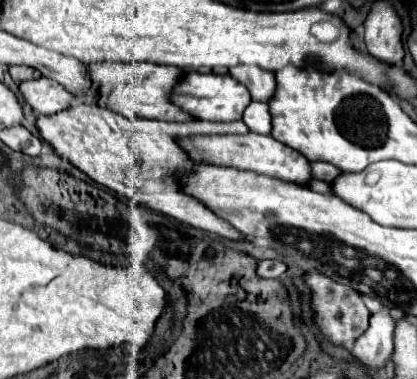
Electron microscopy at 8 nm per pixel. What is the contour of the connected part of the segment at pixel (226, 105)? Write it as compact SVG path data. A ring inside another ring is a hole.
M186 71L184 77L180 77L180 83L174 85L170 101L180 107L184 113L198 121L218 121L218 123L230 123L242 119L244 109L250 105L248 89L232 79L232 75L216 75L216 73L198 73L198 71Z

